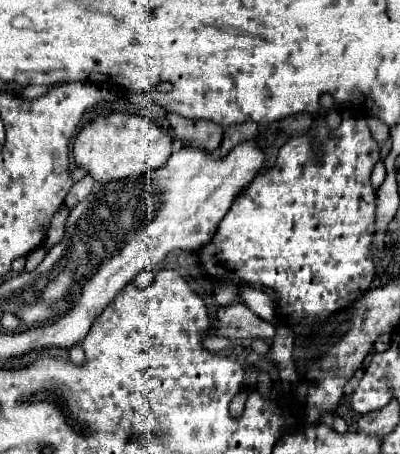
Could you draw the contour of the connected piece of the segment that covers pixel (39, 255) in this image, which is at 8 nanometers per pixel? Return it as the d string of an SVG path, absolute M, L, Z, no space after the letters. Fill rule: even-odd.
M39 247L39 249L35 249L35 251L31 251L29 255L27 255L27 265L25 265L25 269L27 271L33 271L41 261L43 261L43 257L45 257L45 247Z

